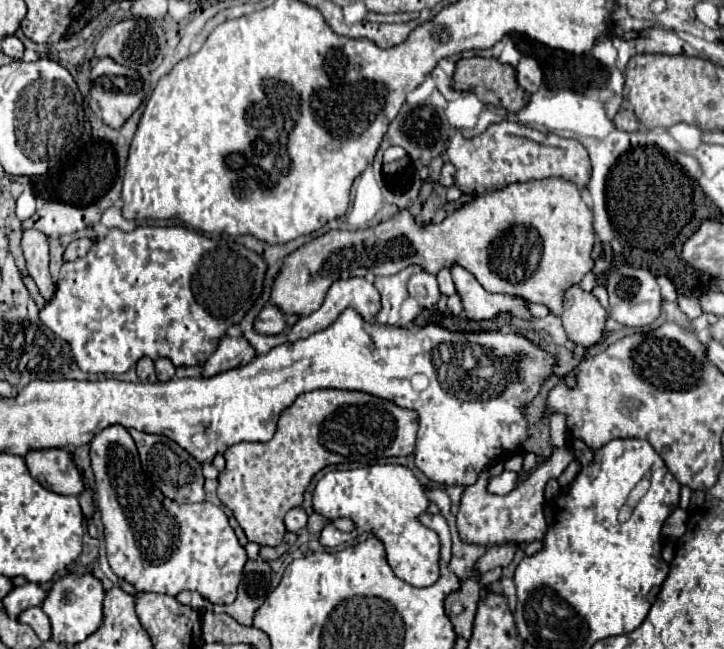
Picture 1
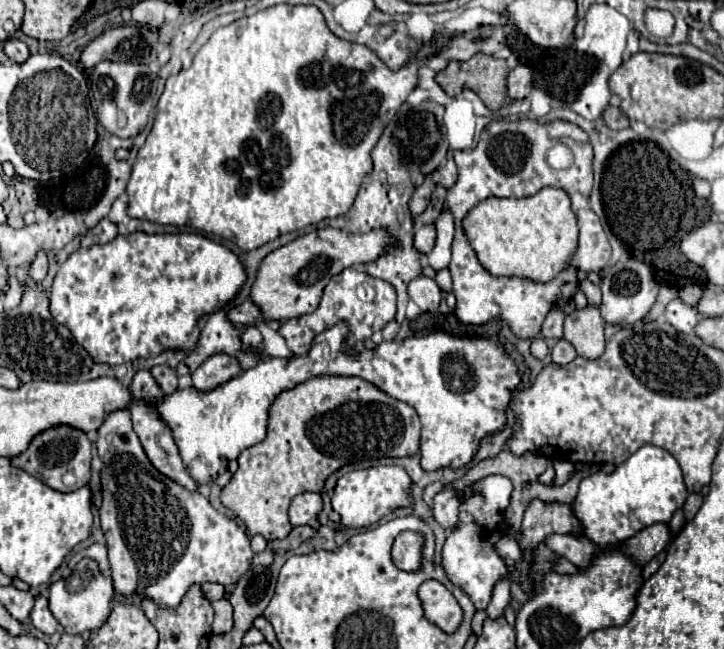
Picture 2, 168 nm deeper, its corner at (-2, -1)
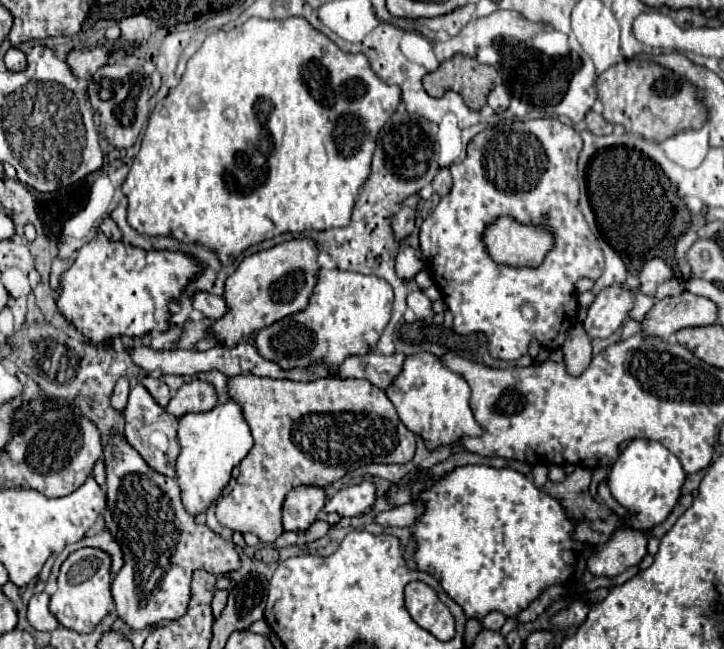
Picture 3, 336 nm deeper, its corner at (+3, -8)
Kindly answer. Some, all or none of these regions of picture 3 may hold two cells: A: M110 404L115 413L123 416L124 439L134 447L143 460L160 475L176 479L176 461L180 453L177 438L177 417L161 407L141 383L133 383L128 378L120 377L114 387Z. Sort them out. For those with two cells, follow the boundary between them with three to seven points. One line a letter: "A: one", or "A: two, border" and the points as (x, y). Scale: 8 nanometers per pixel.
A: two, border (131, 383), (127, 399), (123, 415)

